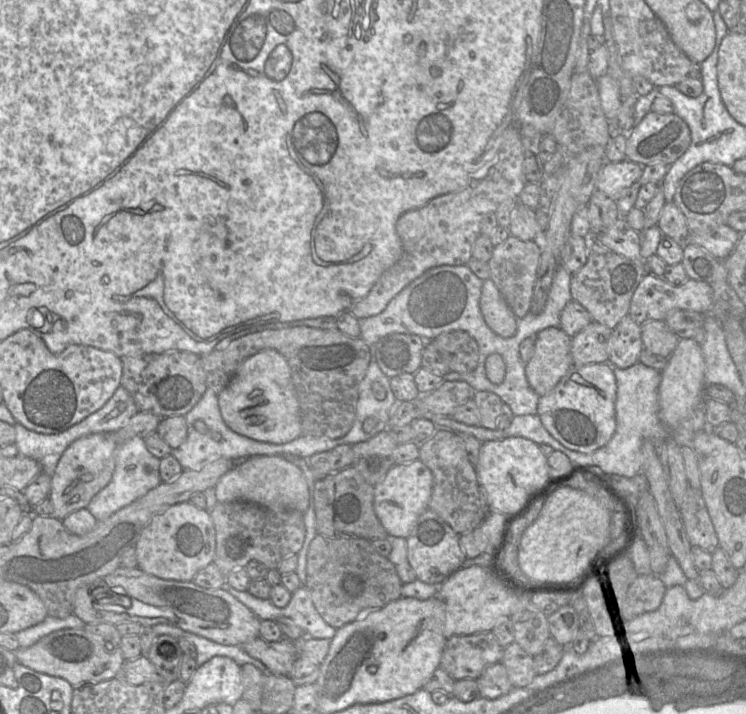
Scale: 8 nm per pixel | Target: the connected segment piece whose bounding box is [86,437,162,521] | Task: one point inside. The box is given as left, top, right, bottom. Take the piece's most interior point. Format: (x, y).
(136, 472)

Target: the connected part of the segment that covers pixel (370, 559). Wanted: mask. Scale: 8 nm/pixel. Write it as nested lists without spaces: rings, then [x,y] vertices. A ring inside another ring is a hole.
[[[317,534],[309,545],[304,586],[319,615],[335,629],[399,599],[402,585],[392,562],[378,554],[365,538],[356,535],[328,538]]]

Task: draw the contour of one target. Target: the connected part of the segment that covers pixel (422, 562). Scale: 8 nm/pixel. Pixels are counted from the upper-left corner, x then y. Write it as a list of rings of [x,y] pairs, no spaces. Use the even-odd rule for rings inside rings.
[[[429,508],[418,517],[406,541],[408,561],[417,579],[428,584],[442,584],[450,575],[461,569],[467,559],[460,545],[460,535]]]

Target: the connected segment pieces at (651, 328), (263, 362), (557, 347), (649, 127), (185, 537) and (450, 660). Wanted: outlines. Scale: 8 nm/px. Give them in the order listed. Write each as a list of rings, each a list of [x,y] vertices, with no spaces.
[[[650,320],[640,325],[642,342],[651,353],[669,358],[680,338],[667,326],[665,321]]]
[[[264,349],[246,358],[229,384],[218,394],[225,424],[234,432],[256,441],[283,444],[301,435],[301,416],[291,369],[274,349]]]
[[[547,327],[535,336],[534,353],[525,365],[529,385],[541,397],[549,393],[574,365],[572,337],[560,327]]]
[[[650,111],[628,134],[626,159],[642,166],[662,163],[671,165],[691,144],[691,133],[686,122],[675,113],[659,114]]]
[[[188,501],[154,515],[135,544],[138,568],[158,578],[175,581],[192,581],[199,570],[213,563],[215,549],[215,528],[209,513]]]
[[[491,631],[453,635],[447,638],[440,668],[455,681],[477,679],[487,666],[500,662],[503,653],[504,648]]]

